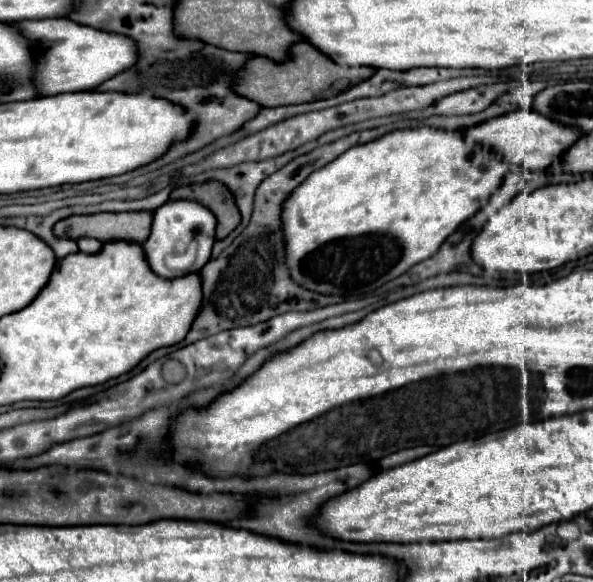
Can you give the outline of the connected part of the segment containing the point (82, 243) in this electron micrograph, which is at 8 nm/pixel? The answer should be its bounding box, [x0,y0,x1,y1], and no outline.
[78,238,102,254]

